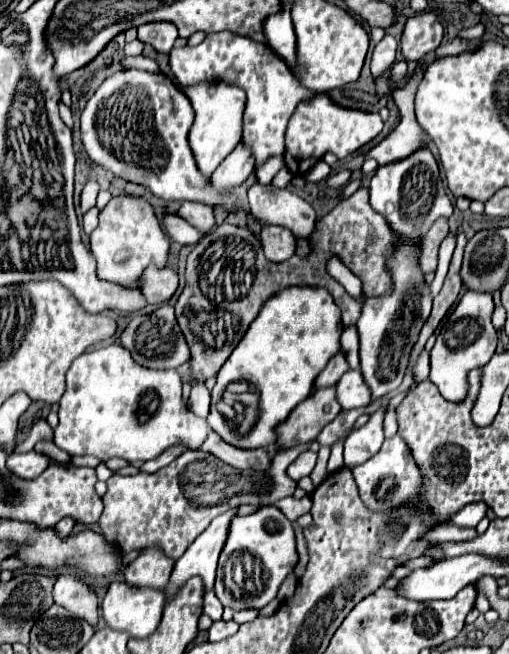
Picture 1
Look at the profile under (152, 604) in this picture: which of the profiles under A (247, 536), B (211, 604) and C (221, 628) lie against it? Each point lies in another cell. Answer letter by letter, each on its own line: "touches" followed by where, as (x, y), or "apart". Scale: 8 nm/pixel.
A: apart
B: apart
C: apart

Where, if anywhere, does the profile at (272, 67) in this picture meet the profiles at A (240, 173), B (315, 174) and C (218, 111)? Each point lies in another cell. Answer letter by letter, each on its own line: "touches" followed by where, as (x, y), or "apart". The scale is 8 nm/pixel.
A: touches (250, 152)
B: apart
C: touches (235, 85)

